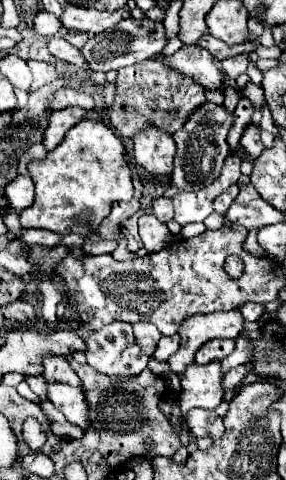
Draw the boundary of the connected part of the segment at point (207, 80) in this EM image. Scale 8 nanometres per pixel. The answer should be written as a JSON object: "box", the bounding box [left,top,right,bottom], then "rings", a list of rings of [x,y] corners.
{"box":[161,45,225,93],"rings":[[[185,45],[169,59],[161,61],[167,67],[175,67],[177,71],[195,77],[205,89],[225,93],[225,83],[221,79],[221,71],[215,67],[213,57],[207,49],[199,45]]]}

